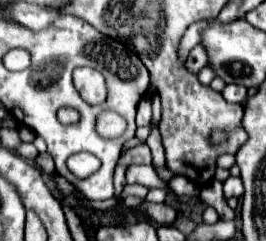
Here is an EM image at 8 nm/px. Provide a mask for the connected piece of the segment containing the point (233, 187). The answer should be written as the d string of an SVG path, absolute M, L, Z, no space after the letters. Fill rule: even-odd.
M230 176L230 178L224 182L224 196L226 196L226 198L230 198L230 196L240 198L242 192L244 192L244 188L242 188L242 180L240 180L240 178Z

